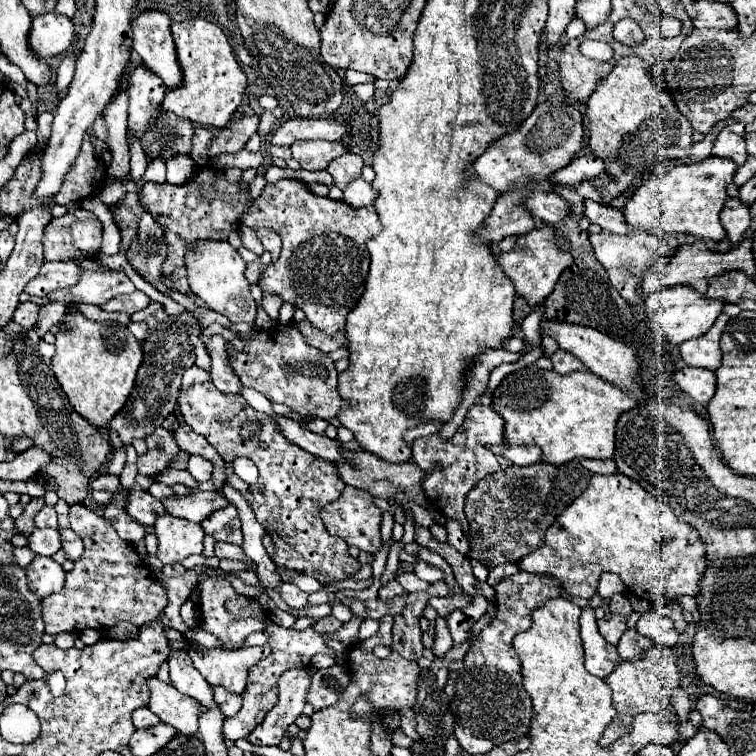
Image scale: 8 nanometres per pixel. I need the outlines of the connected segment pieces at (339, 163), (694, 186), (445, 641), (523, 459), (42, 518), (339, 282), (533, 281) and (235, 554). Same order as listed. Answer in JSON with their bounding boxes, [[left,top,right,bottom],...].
[[326,151,364,189],[622,157,736,241],[432,617,452,657],[488,443,540,465],[36,507,58,529],[242,179,380,335],[494,223,572,307],[214,541,254,565]]

